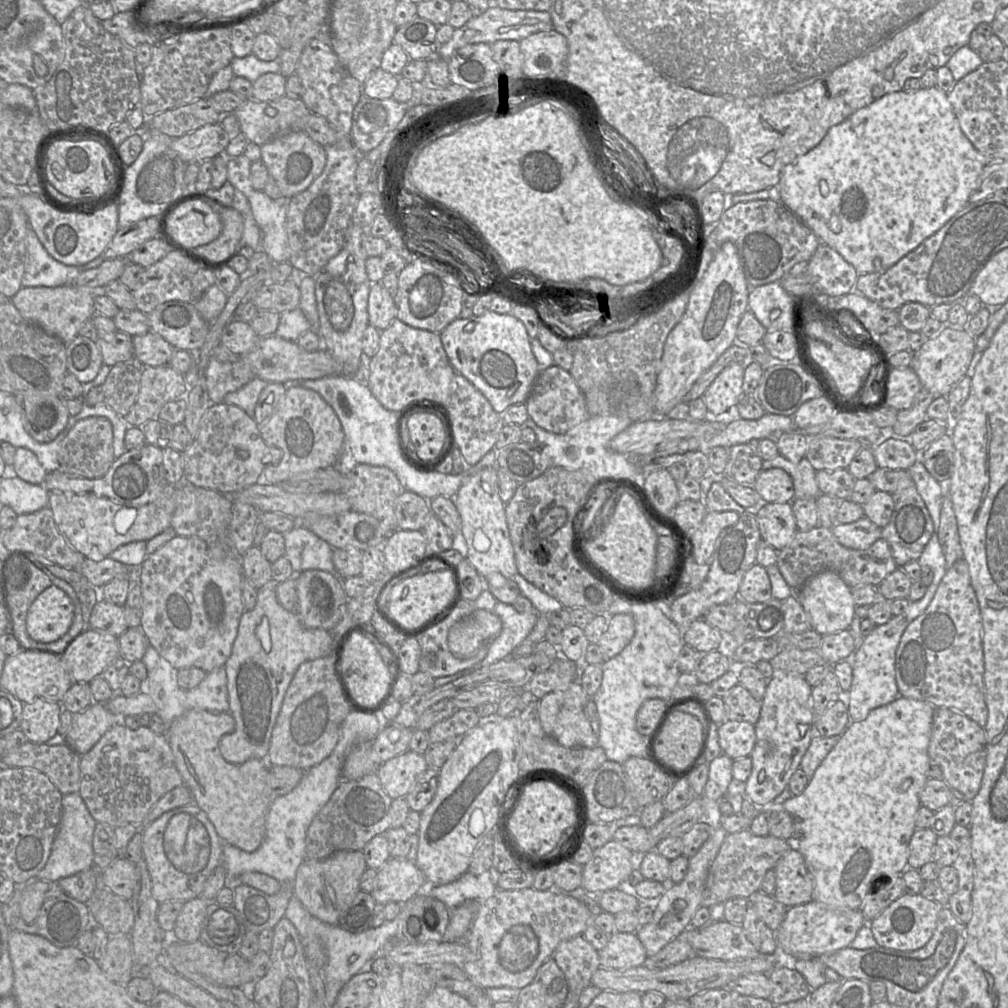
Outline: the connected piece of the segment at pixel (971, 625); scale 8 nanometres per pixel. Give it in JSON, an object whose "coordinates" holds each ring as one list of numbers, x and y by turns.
{"coordinates":[[960,559,947,569,926,610,902,634,895,659,900,696,959,711,984,727,988,708,982,635,982,617,969,567]]}

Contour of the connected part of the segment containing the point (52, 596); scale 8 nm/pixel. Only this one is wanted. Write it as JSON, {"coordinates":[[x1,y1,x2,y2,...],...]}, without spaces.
{"coordinates":[[52,584,30,606,26,620,27,632,37,642,54,642,69,630,73,618,74,604,71,598]]}

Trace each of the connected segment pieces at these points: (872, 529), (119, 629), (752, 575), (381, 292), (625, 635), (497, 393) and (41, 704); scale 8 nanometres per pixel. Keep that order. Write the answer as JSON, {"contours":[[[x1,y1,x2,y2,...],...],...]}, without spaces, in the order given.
{"contours":[[[863,517,855,522,834,525,832,533,847,548,865,550,881,538,882,528]],[[99,599,91,612,89,628,99,629,119,637,129,629,124,606]],[[754,564,745,573,737,598,746,603,763,603,772,599,771,582,766,569]],[[372,283,368,297,369,325,385,330,397,317,394,297,380,283]],[[621,613,611,617,607,630,598,645,606,660,618,655,632,640,635,634,635,621,632,615]],[[488,310,480,316,473,315,469,318,453,320,439,335,452,367,488,399,497,413,503,413,511,405,526,403,540,372,527,330,519,319,512,315,498,314]],[[35,700,25,703,19,729,28,741,45,743,58,733,62,709,61,703,54,701]]]}

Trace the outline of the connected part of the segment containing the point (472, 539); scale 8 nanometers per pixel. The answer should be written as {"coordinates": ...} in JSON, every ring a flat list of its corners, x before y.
{"coordinates":[[491,466,472,475,453,497,462,521,467,559,482,576,499,573,506,578,518,574,513,545,506,520,506,504,499,493,498,468]]}

